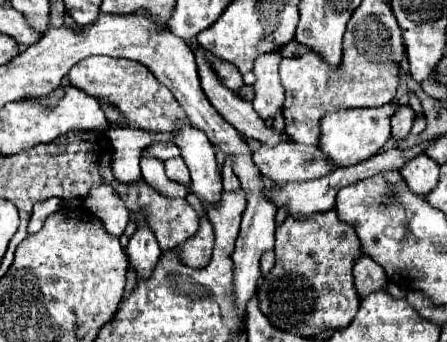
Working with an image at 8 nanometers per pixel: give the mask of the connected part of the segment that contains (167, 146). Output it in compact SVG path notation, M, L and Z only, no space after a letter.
M158 142L158 144L152 144L144 150L144 154L150 154L150 156L156 156L160 160L170 160L170 158L178 158L180 156L180 150L174 142Z

